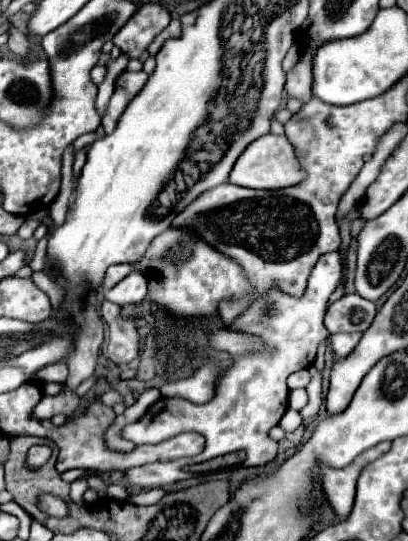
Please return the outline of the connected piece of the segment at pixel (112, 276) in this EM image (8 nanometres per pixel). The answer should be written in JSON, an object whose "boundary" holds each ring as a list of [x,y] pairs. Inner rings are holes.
{"boundary":[[[112,265],[112,267],[108,267],[106,277],[104,277],[104,289],[108,291],[116,283],[120,283],[128,273],[132,273],[132,269],[134,269],[132,265]]]}

